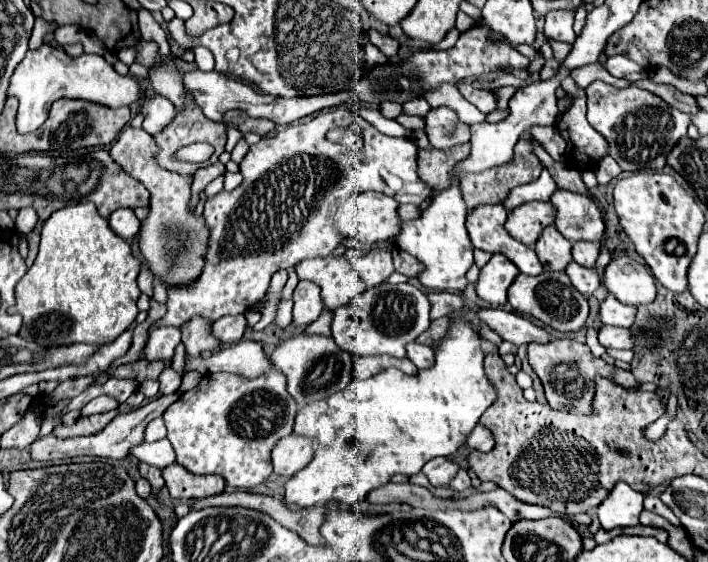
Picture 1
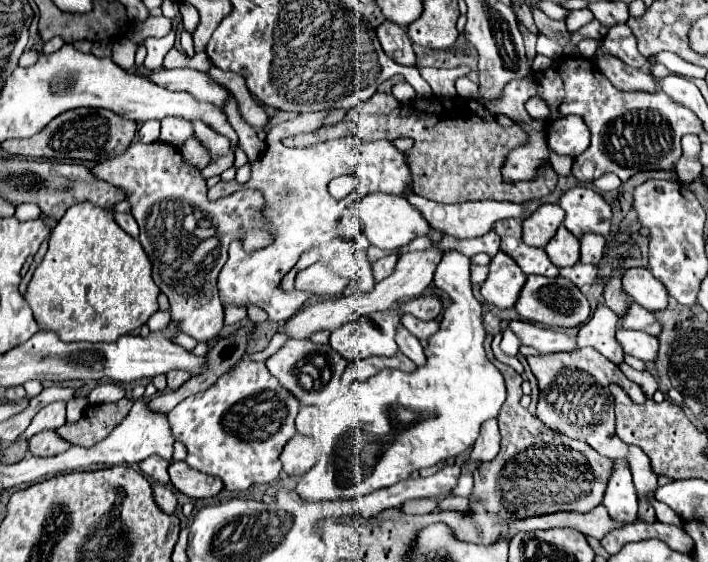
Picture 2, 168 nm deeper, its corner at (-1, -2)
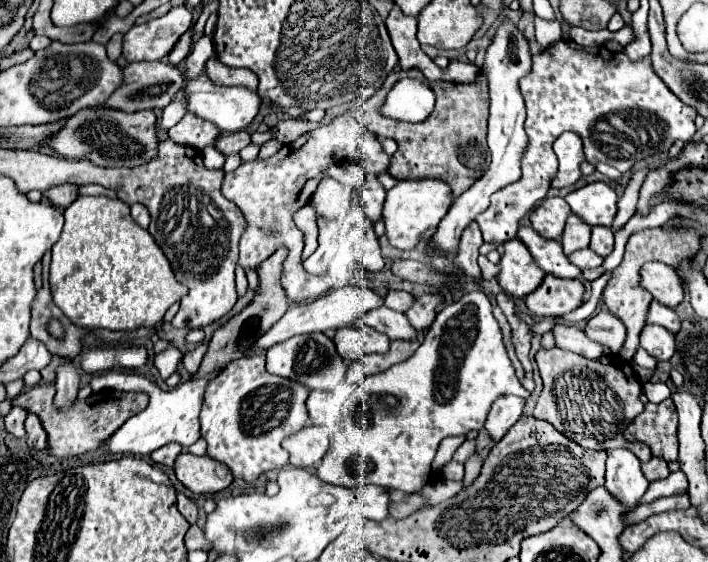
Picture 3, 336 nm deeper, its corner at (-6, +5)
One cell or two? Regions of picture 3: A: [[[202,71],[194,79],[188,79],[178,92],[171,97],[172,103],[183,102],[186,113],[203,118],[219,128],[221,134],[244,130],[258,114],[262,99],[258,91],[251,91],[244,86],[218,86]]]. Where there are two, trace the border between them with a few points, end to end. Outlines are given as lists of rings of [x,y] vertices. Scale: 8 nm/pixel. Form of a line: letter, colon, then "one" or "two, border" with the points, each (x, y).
A: one

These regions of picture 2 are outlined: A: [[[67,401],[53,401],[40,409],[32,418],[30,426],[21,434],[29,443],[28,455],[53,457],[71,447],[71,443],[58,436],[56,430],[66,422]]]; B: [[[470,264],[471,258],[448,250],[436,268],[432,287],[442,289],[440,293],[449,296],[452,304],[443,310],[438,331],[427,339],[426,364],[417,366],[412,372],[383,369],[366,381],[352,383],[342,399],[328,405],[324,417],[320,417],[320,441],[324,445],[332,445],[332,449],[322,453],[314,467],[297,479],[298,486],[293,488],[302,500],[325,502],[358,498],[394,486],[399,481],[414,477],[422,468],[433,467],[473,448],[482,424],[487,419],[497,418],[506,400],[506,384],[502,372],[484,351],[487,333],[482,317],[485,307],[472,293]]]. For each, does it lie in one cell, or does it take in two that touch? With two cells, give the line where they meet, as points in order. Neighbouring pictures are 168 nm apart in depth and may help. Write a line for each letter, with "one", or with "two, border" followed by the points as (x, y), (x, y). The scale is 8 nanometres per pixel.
A: two, border (55, 430), (40, 430), (28, 440)
B: one

